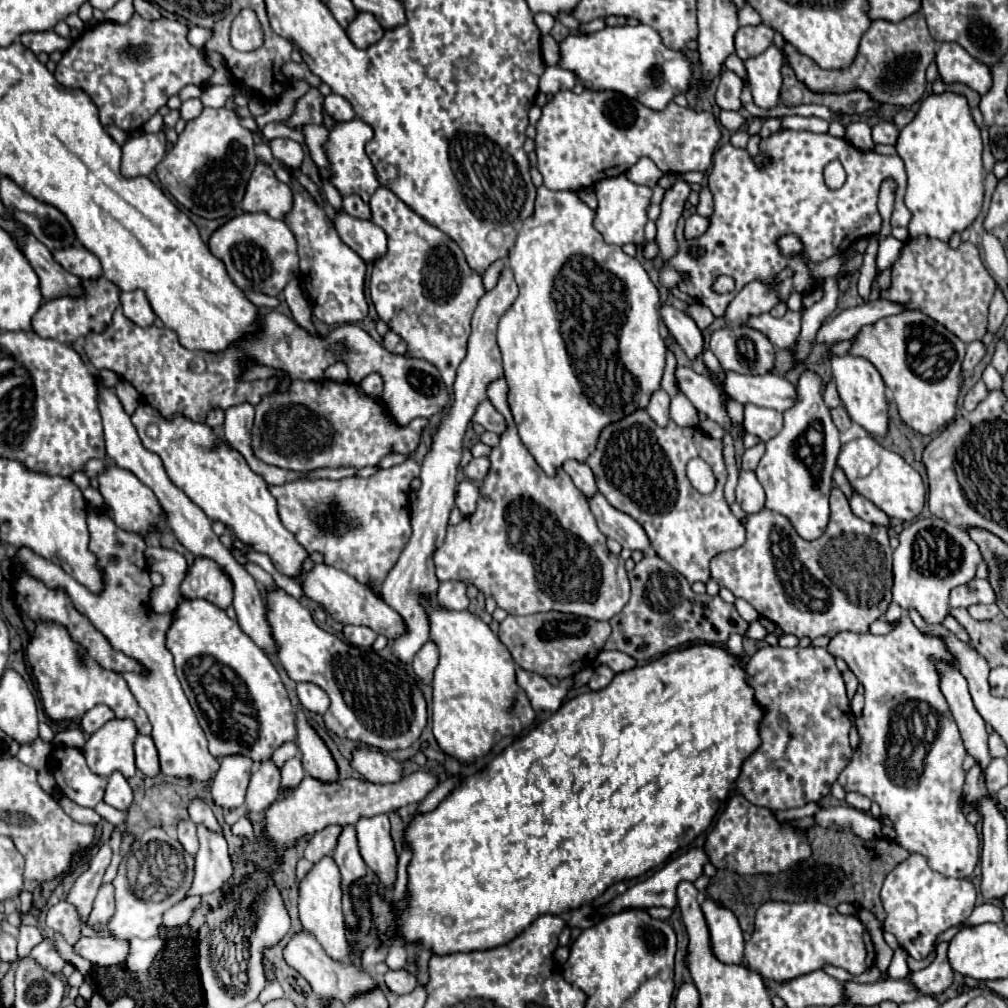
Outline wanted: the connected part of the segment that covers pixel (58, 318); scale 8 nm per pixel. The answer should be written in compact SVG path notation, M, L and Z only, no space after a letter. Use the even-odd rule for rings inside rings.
M99 276L93 280L81 280L81 290L83 290L81 296L67 294L67 296L59 296L41 304L41 308L35 312L31 322L33 332L41 334L41 338L53 338L65 344L73 344L77 338L87 336L91 332L103 332L111 324L111 318L117 306L121 306L119 288L107 278Z

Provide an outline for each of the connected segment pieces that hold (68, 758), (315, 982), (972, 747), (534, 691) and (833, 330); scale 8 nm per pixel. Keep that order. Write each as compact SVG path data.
M57 746L51 752L49 770L53 772L61 792L79 806L95 808L95 804L103 800L107 778L89 770L85 756L79 748Z
M305 930L293 934L287 942L287 946L283 948L283 958L285 962L295 968L313 988L313 992L317 996L325 996L325 994L333 994L333 998L341 1000L341 1002L349 1002L353 996L361 994L361 992L367 992L369 988L373 986L379 986L379 980L375 980L371 974L363 972L363 970L357 970L355 966L351 966L349 962L345 964L339 964L339 962L333 962L321 948L321 944Z
M939 662L937 668L941 670L941 692L945 694L951 714L959 726L963 746L967 754L973 756L975 764L981 768L981 774L985 776L985 770L993 760L987 746L989 734L985 730L985 720L979 716L979 712L973 706L965 676L959 670L945 666L943 662Z
M517 668L517 684L527 692L527 698L535 712L541 712L541 710L555 712L563 704L569 688L575 684L575 676L565 678L559 684L551 684L547 682L547 678L535 672Z
M881 298L875 300L875 302L867 302L863 306L857 306L857 308L843 310L833 320L827 320L827 322L821 324L815 342L841 342L841 340L849 340L865 324L873 324L879 318L897 314L901 310L903 310L901 306L897 306L893 302L885 302Z

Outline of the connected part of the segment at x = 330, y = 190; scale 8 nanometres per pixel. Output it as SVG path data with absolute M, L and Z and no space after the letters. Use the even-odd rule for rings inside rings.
M323 180L323 190L325 190L327 202L333 206L333 210L341 212L343 210L343 198L341 198L341 194L337 194L337 190L327 180Z

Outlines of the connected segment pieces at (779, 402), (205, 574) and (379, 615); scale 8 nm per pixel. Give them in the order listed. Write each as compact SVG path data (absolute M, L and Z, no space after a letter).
M725 370L721 378L721 400L725 406L729 400L735 400L739 404L755 404L785 412L795 400L795 386L773 372L765 376L743 376Z
M197 556L181 582L181 594L205 598L225 610L233 604L233 582L215 560Z
M317 564L307 574L307 578L303 582L303 590L305 590L305 596L319 602L341 624L363 624L363 626L369 626L377 634L383 634L383 636L387 636L391 640L399 638L399 636L403 636L407 632L405 620L391 606L387 606L367 586L359 584L353 576L349 576L343 570L337 570L333 566L325 566L325 564Z

